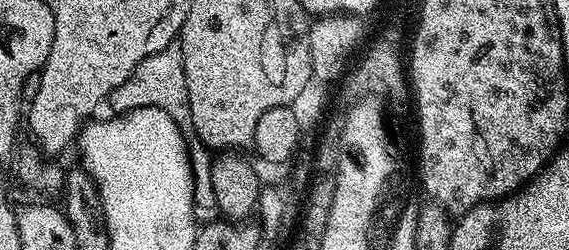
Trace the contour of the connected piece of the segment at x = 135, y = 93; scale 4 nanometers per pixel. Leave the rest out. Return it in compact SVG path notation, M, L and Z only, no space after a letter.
M171 44L160 52L145 58L142 63L110 94L109 105L115 106L115 111L125 112L135 110L141 106L155 106L168 116L180 128L183 140L186 141L186 151L190 157L190 171L194 177L194 204L199 211L215 209L214 193L212 192L212 172L210 163L212 161L211 151L200 140L196 134L196 128L192 122L192 112L188 104L188 84L184 80L184 60L182 59L181 45Z

